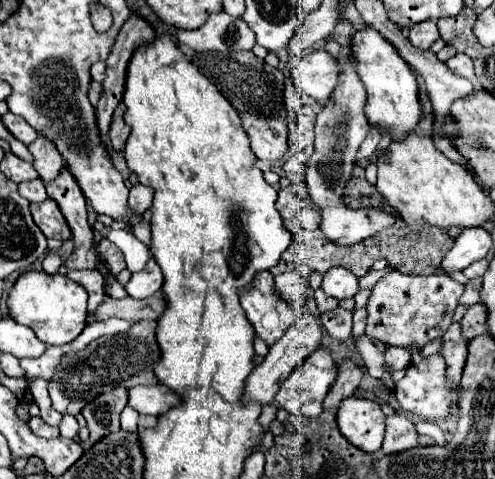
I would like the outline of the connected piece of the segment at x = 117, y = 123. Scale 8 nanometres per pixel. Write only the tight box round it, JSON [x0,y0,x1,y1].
[109,105,131,151]

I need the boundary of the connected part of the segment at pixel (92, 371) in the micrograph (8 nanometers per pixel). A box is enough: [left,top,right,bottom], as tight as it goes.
[49,321,161,415]

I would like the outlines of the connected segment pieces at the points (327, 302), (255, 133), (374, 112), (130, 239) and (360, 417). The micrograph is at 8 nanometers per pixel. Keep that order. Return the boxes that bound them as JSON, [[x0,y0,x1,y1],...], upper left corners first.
[[315,289,339,313],[241,113,289,161],[353,25,421,141],[107,229,149,273],[337,397,385,453]]

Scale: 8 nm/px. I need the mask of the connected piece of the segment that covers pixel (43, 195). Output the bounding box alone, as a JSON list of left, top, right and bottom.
[19,179,47,201]

